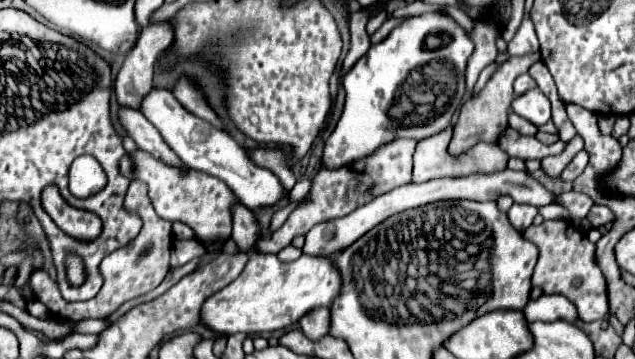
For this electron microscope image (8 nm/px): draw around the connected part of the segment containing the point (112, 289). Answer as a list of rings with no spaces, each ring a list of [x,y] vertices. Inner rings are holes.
[[[131,181],[127,195],[125,195],[125,203],[123,207],[127,207],[127,211],[137,213],[143,221],[141,233],[125,247],[113,251],[111,255],[107,255],[101,265],[99,265],[99,273],[103,275],[103,287],[99,291],[99,295],[95,299],[89,301],[81,301],[81,303],[67,303],[59,289],[57,283],[47,275],[47,271],[35,271],[31,275],[31,289],[33,295],[47,305],[47,309],[61,319],[67,321],[79,321],[79,319],[107,319],[111,313],[115,313],[125,301],[137,299],[149,291],[153,291],[169,273],[169,249],[171,249],[171,221],[161,219],[149,197],[147,197],[147,187],[141,181]]]

